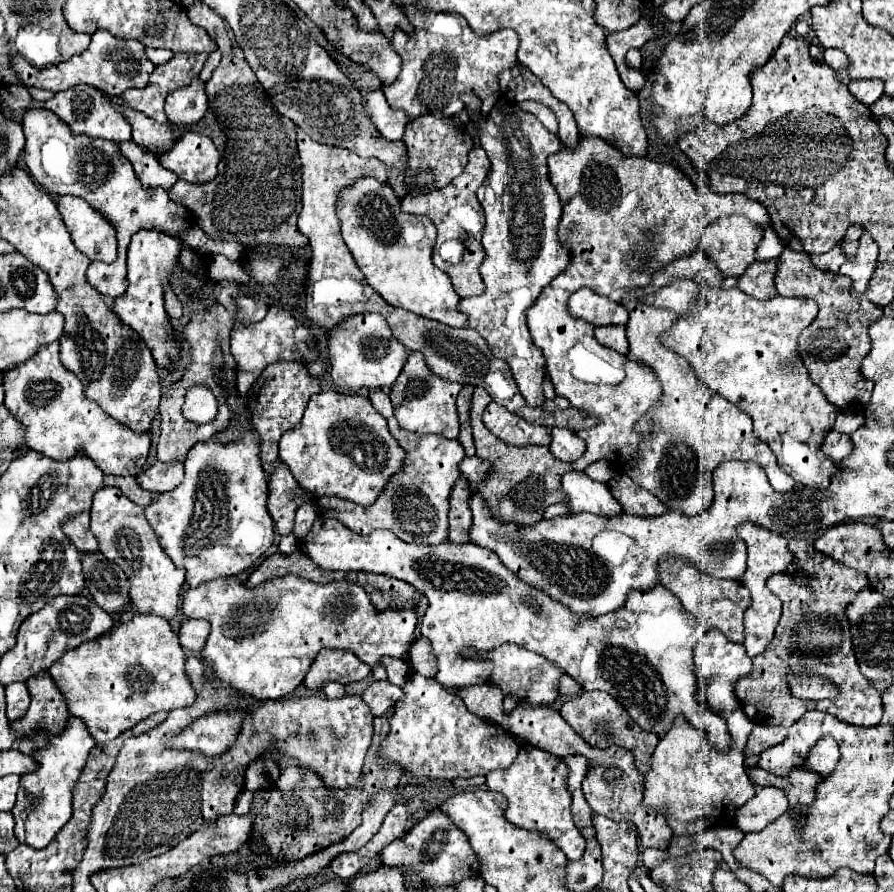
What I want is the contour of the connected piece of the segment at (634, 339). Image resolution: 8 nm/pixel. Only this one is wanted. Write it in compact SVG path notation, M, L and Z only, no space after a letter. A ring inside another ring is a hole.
M699 245L699 251L693 251L691 255L685 255L675 263L667 263L667 267L655 271L651 287L627 289L625 295L621 297L621 305L625 305L625 309L629 311L627 339L631 349L627 357L649 365L663 385L659 407L655 407L655 411L651 411L647 419L639 419L639 427L635 427L645 439L639 443L639 453L635 455L635 459L629 459L625 463L625 473L639 487L651 491L663 503L667 503L669 509L679 509L685 515L699 515L701 511L711 507L713 503L711 473L721 461L759 463L765 469L773 489L787 493L794 488L796 481L777 465L775 455L767 447L767 443L755 439L751 417L739 411L739 407L735 407L721 395L713 393L709 387L703 387L695 371L691 371L687 359L661 345L659 341L661 333L671 329L671 323L675 323L677 315L667 309L639 303L639 295L655 293L661 287L667 287L671 279L685 279L685 277L693 277L697 283L715 287L719 287L721 281L725 279L725 275L719 275L715 263L711 263L711 259L703 255L703 247ZM653 423L659 429L657 433L653 433Z

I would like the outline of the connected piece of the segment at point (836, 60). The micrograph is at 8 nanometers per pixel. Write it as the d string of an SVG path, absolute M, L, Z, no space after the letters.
M827 49L825 51L825 63L833 69L845 69L849 63L847 63L847 55L843 55L843 51L839 49Z

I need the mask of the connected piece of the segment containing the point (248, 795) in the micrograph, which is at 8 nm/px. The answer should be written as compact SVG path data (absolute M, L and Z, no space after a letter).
M245 789L245 791L239 795L239 799L237 799L235 813L239 813L239 815L249 815L249 811L251 811L251 807L253 807L253 801L255 801L255 793L251 793L251 791Z

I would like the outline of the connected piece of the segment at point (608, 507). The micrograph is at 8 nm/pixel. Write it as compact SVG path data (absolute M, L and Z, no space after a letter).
M571 471L563 477L563 491L567 493L567 503L571 513L597 513L603 517L621 515L621 505L611 495L609 487L589 479L581 471Z

